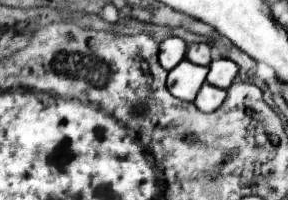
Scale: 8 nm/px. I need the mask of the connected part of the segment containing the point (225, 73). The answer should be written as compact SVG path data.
M213 59L209 63L207 83L215 85L215 87L221 87L221 89L227 89L233 83L237 71L239 71L239 67L233 61L229 61L229 59Z

